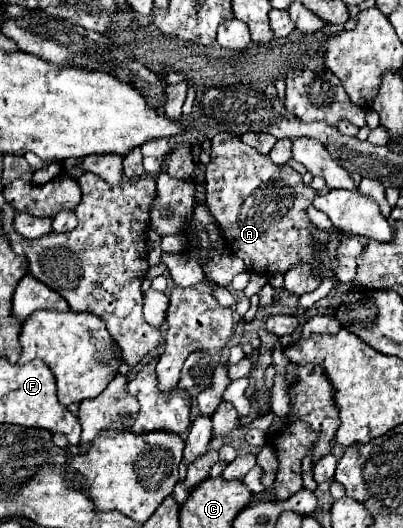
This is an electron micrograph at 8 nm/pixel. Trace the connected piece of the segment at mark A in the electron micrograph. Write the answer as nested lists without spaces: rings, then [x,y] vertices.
[[[223,132],[211,140],[211,162],[205,168],[205,188],[207,188],[207,206],[221,226],[225,242],[233,250],[233,256],[245,262],[249,272],[285,274],[293,264],[309,262],[317,276],[317,260],[313,260],[313,246],[311,246],[311,234],[315,234],[315,228],[307,218],[307,206],[313,202],[315,190],[303,184],[299,172],[295,172],[287,164],[285,166],[273,164],[269,156],[261,156],[255,148],[243,144],[237,134]]]

